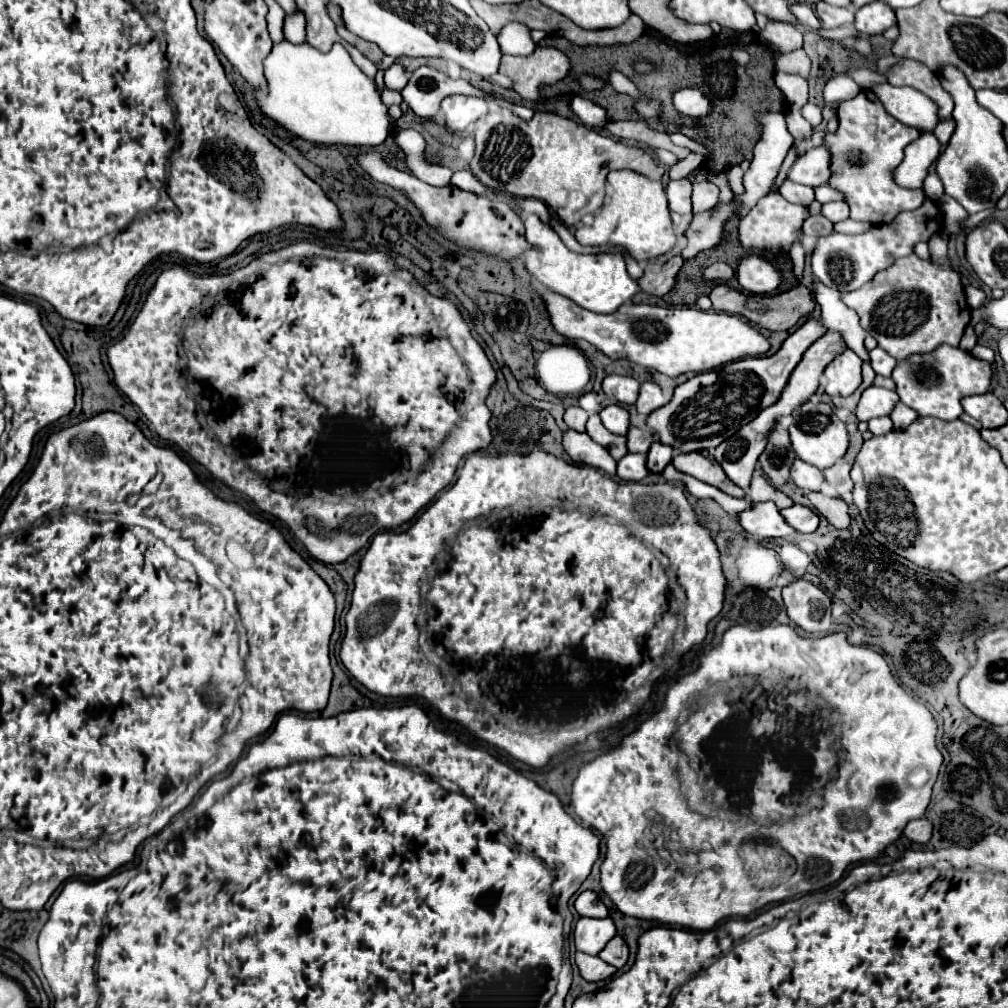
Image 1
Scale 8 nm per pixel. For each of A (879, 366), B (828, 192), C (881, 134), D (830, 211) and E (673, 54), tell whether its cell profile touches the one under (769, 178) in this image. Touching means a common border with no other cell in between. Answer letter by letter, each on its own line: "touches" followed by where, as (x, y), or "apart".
A: apart
B: apart
C: apart
D: apart
E: touches (762, 127)

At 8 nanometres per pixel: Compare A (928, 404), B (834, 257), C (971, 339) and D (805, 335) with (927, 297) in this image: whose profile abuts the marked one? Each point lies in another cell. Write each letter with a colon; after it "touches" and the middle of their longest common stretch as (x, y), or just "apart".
A: touches (929, 351)
B: touches (877, 273)
C: touches (962, 334)
D: apart

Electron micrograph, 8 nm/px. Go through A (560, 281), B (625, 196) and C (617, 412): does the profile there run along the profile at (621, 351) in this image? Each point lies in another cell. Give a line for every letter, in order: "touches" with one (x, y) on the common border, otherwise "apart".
A: touches (579, 304)
B: apart
C: apart

